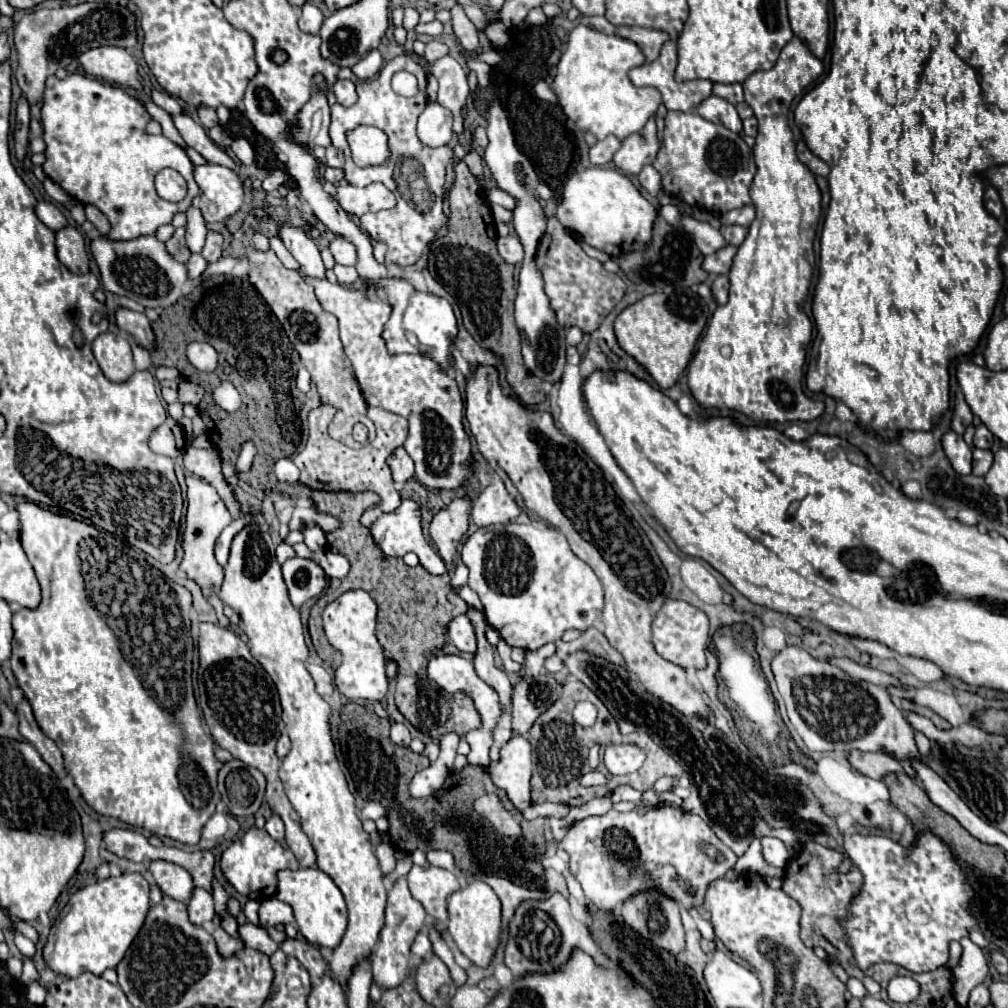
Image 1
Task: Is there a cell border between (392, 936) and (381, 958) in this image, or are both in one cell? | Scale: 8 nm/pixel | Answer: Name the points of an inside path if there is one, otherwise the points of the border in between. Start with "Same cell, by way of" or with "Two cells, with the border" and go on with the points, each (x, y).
Same cell, by way of (386, 946)

